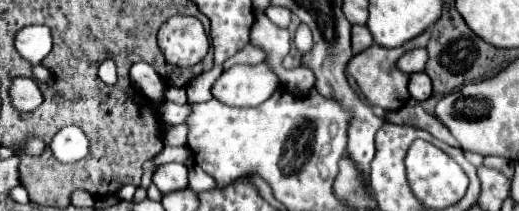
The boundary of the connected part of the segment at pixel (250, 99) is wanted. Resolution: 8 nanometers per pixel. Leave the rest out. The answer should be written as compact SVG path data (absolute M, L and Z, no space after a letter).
M265 63L255 67L235 65L223 71L211 93L229 107L257 107L273 95L275 87L279 87L279 79Z

